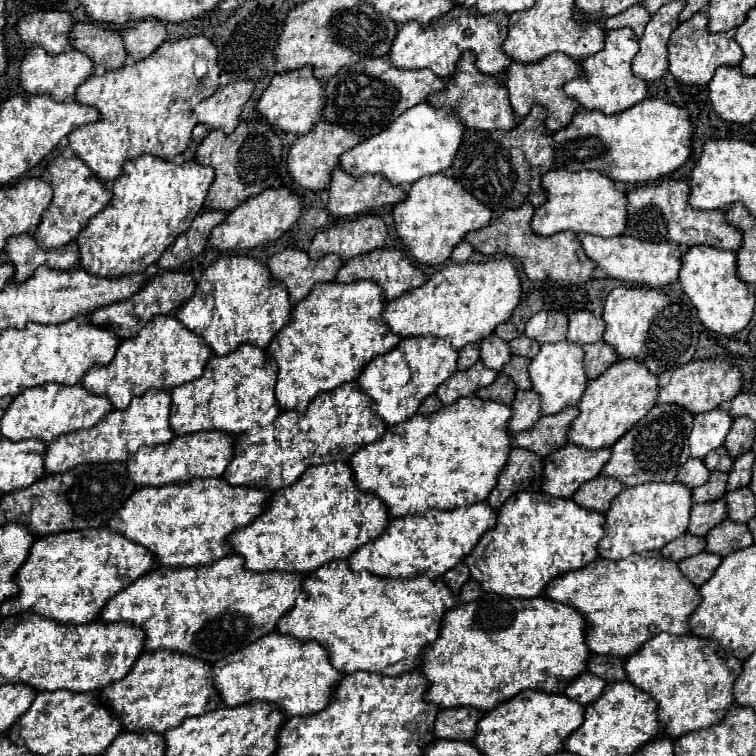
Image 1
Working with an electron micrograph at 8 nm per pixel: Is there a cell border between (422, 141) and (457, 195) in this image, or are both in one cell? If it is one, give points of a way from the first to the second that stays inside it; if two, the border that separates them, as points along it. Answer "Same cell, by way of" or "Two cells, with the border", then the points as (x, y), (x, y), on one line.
Two cells, with the border (408, 187), (410, 185), (413, 185), (417, 180), (424, 178), (425, 176), (432, 176), (433, 174), (440, 174), (445, 172)

